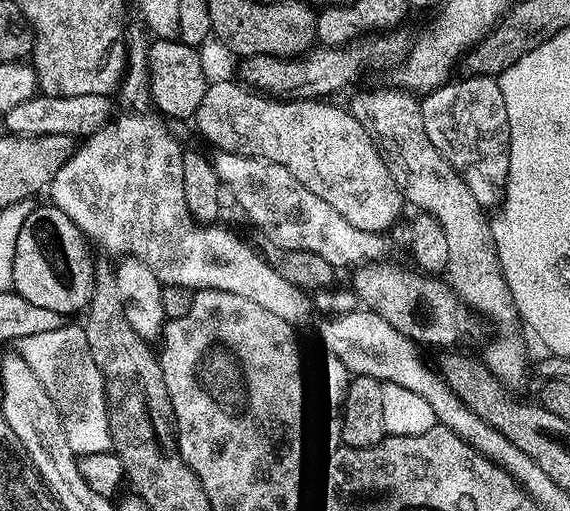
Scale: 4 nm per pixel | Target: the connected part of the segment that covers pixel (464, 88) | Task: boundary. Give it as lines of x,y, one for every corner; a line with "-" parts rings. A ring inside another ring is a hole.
487,75
453,78
443,87
430,91
420,99
422,121
426,137
444,154
448,164
463,175
474,196
484,205
499,204
508,181
510,169
510,121
506,117
506,101
502,101
502,89
495,78

